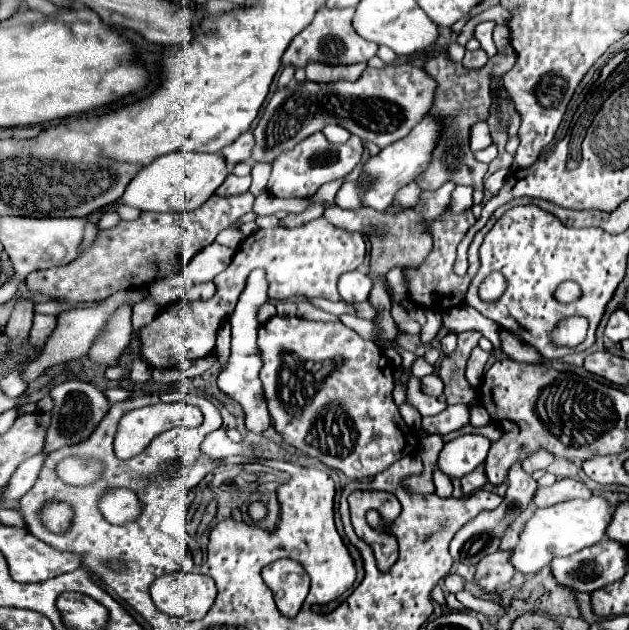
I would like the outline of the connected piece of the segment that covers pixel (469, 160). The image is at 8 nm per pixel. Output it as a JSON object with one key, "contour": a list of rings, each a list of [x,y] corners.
{"contour":[[[509,44],[499,51],[494,57],[488,59],[488,63],[480,69],[466,69],[462,63],[450,61],[446,51],[436,51],[430,55],[424,63],[424,71],[436,81],[436,93],[434,93],[434,105],[430,107],[428,115],[438,117],[442,121],[442,137],[438,137],[438,145],[434,147],[432,161],[424,173],[416,177],[416,183],[424,191],[436,191],[444,183],[454,185],[472,185],[484,183],[484,175],[488,171],[488,165],[474,159],[470,151],[470,129],[472,125],[480,121],[488,121],[490,117],[490,79],[492,76],[501,76],[507,73],[516,62],[516,53]]]}

